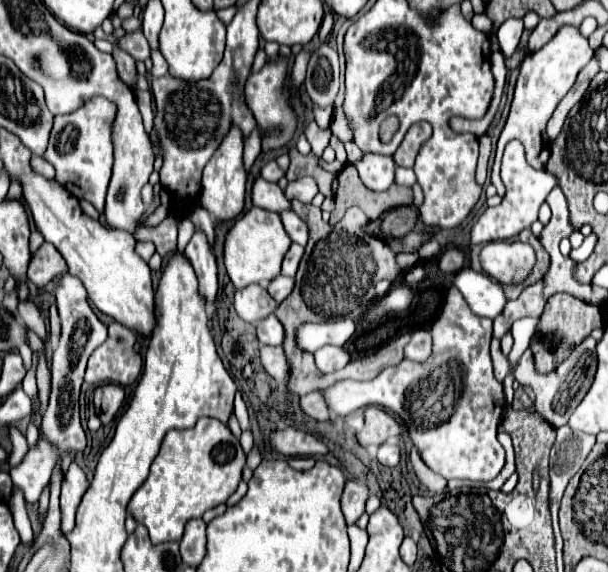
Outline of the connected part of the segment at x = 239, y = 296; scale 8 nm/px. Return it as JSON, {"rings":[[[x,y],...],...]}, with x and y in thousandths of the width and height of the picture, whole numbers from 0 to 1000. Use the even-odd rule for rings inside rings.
{"rings":[[[410,498],[406,505],[390,505],[383,519],[383,533],[390,551],[406,565],[423,565],[446,551],[456,537],[452,523],[426,498]]]}

